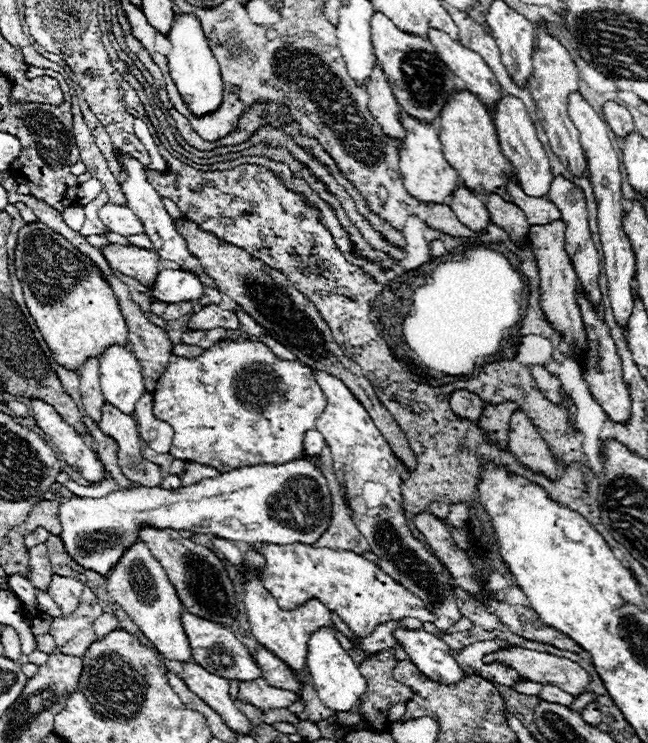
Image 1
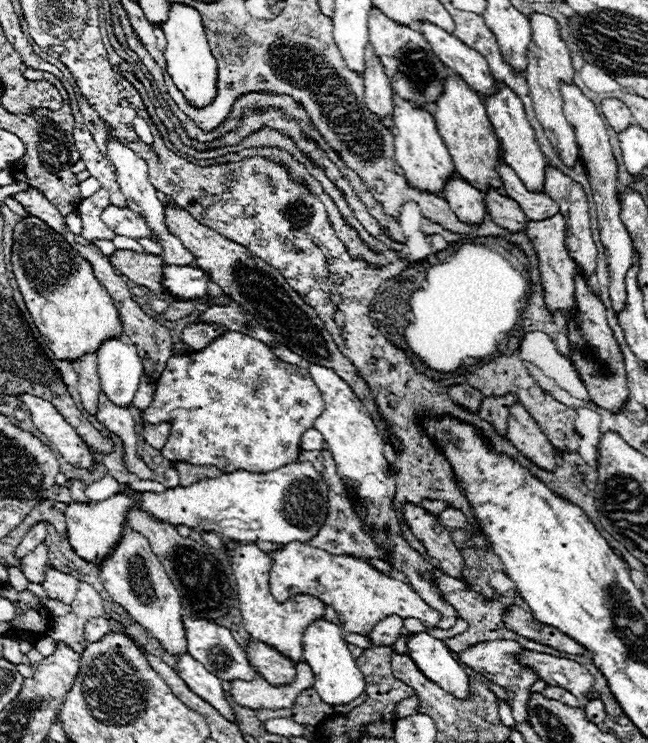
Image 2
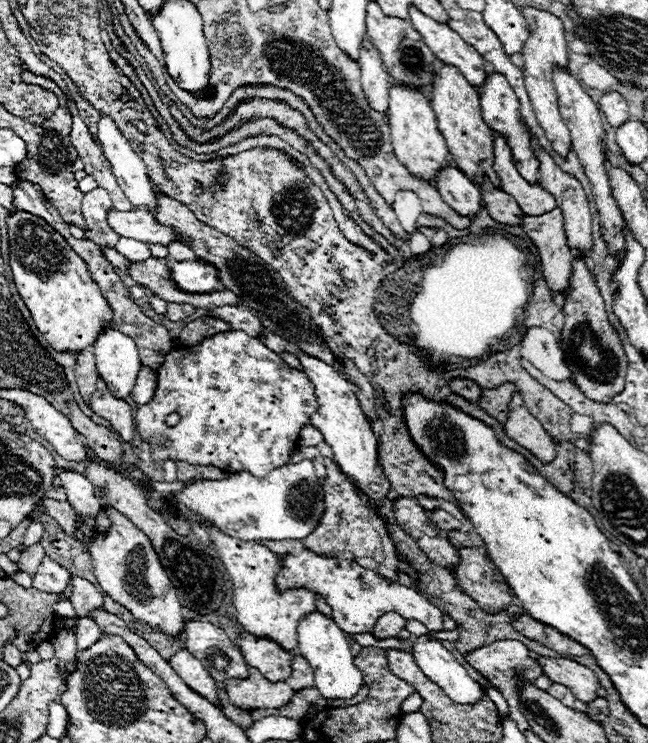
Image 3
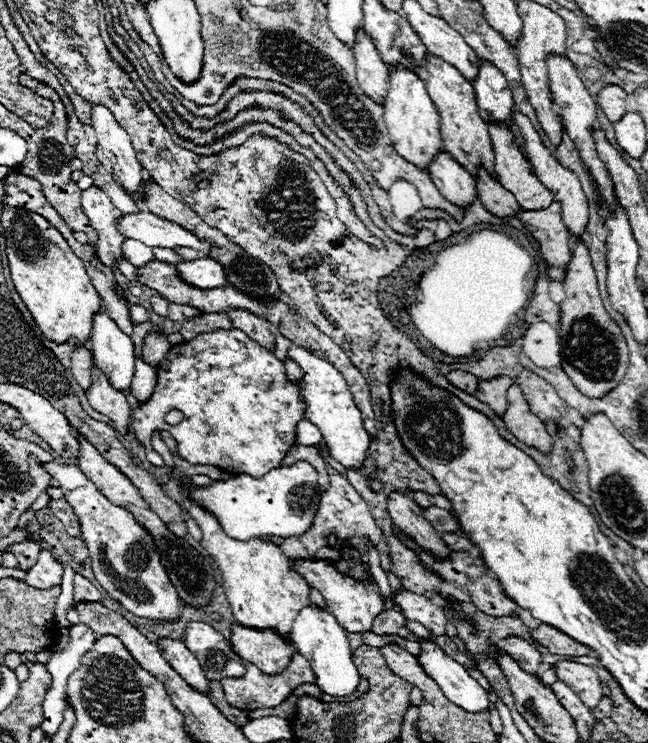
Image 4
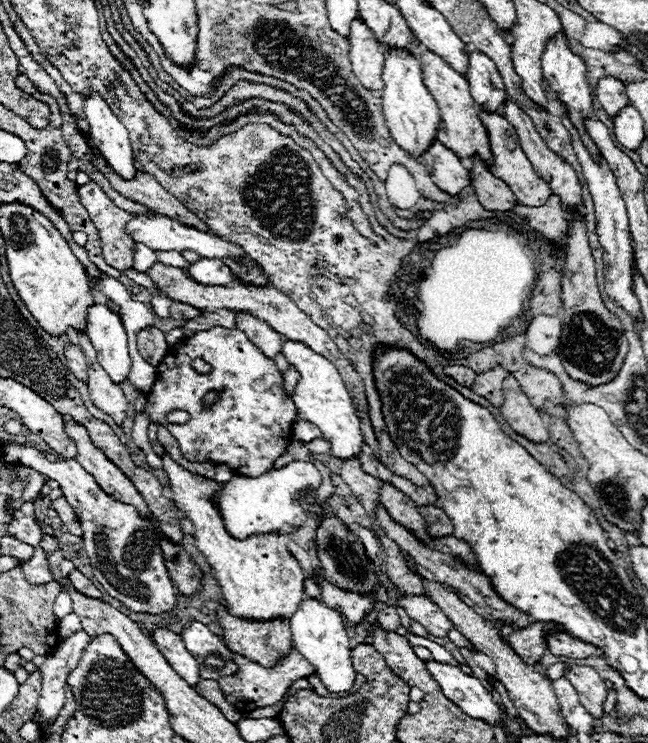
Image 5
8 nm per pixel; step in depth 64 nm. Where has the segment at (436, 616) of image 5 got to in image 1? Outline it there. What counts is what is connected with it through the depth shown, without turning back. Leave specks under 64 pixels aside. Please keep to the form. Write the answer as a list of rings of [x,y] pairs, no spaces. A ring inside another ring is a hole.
[[[298,542],[286,544],[286,546],[268,544],[264,548],[258,548],[258,552],[266,558],[266,568],[262,572],[264,586],[268,588],[268,592],[276,598],[276,602],[282,608],[296,608],[298,604],[306,602],[310,598],[322,600],[326,604],[326,608],[336,612],[346,622],[346,626],[360,638],[368,636],[378,624],[386,622],[386,620],[402,620],[408,616],[418,618],[420,622],[434,622],[436,620],[436,614],[430,612],[418,596],[408,592],[404,586],[400,586],[396,580],[392,580],[388,574],[384,574],[374,562],[362,558],[360,554],[334,552],[330,548],[314,548],[314,546],[306,546],[306,544],[298,544]]]

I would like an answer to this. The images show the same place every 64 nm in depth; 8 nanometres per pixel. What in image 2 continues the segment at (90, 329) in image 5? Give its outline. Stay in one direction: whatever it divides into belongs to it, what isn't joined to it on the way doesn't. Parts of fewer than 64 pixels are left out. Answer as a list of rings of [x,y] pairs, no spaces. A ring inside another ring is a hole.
[[[108,338],[96,350],[96,356],[102,392],[114,404],[130,406],[144,372],[136,346],[122,338]]]

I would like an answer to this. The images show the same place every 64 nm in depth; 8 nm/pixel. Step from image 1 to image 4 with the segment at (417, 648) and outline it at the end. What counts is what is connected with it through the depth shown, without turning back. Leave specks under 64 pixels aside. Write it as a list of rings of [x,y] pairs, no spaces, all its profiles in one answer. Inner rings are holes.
[[[422,642],[422,650],[424,652],[418,656],[418,662],[426,668],[426,674],[438,682],[450,702],[472,714],[492,708],[488,692],[466,672],[462,664],[446,656],[434,642]]]

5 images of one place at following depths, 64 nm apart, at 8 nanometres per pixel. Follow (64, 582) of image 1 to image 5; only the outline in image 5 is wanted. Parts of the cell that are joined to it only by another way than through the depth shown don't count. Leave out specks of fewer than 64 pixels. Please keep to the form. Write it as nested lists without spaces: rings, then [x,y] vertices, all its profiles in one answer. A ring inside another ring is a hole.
[[[40,546],[34,548],[34,556],[26,562],[20,562],[20,568],[24,572],[24,578],[30,584],[46,584],[52,580],[50,570],[48,570],[48,560],[44,556],[44,550]]]

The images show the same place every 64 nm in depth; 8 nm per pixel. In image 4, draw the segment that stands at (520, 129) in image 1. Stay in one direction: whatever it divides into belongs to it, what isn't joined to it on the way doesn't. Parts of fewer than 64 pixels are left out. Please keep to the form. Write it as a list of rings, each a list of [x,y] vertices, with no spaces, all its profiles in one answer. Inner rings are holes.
[[[482,60],[478,66],[478,80],[474,80],[474,94],[478,108],[486,122],[502,120],[510,124],[510,112],[514,108],[514,98],[506,84],[502,72],[488,60]]]

